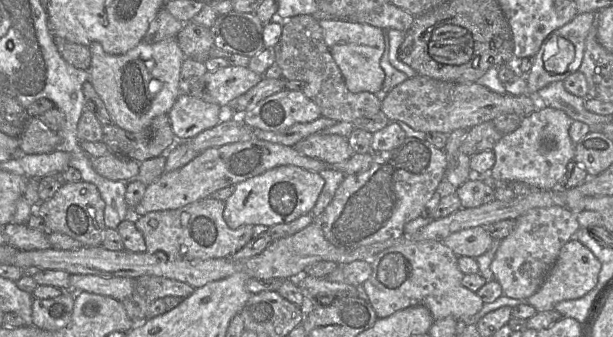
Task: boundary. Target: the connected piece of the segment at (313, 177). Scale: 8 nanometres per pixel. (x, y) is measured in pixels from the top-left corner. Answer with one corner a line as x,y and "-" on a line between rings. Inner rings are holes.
289,165
274,167
236,184
234,192
225,201
223,218
232,229
249,224
271,227
292,222
311,213
324,184
325,180
319,173

